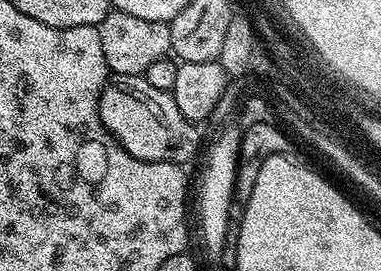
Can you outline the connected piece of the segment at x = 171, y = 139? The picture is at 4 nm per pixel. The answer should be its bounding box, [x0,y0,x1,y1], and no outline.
[100,75,200,166]

